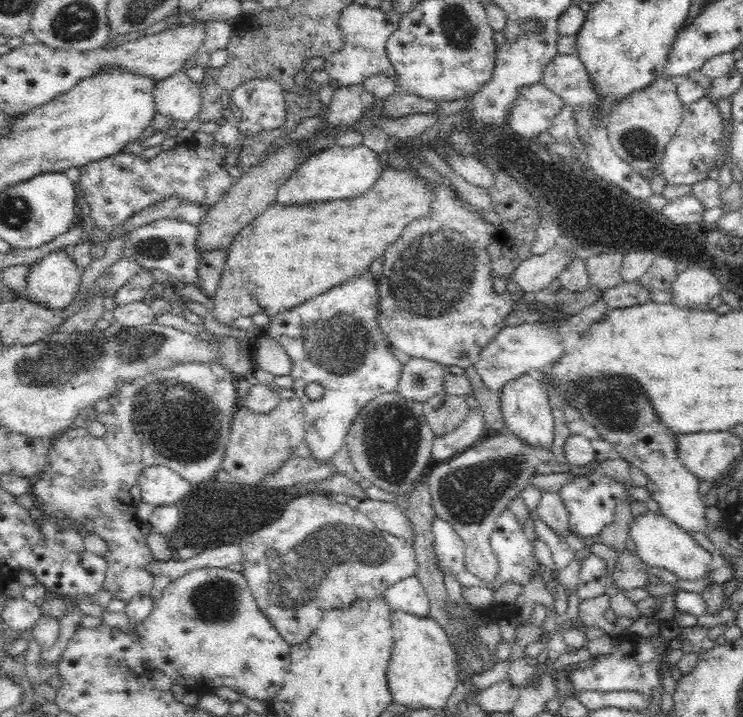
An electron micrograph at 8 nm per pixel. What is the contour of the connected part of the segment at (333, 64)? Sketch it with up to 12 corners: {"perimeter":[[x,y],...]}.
{"perimeter":[[348,4],[339,28],[344,44],[324,56],[340,86],[398,75],[386,53],[403,15]]}

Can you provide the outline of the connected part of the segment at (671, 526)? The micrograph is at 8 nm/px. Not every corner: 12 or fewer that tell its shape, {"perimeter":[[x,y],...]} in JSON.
{"perimeter":[[660,511],[629,522],[649,567],[680,579],[710,573],[712,555]]}

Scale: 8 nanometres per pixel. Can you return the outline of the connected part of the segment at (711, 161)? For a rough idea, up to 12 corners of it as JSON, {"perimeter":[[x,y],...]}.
{"perimeter":[[705,96],[684,105],[651,182],[692,184],[721,168],[724,130]]}

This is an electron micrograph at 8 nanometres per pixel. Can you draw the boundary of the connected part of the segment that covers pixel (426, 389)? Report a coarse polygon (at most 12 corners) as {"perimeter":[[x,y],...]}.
{"perimeter":[[410,358],[396,393],[423,403],[443,391],[446,367]]}

